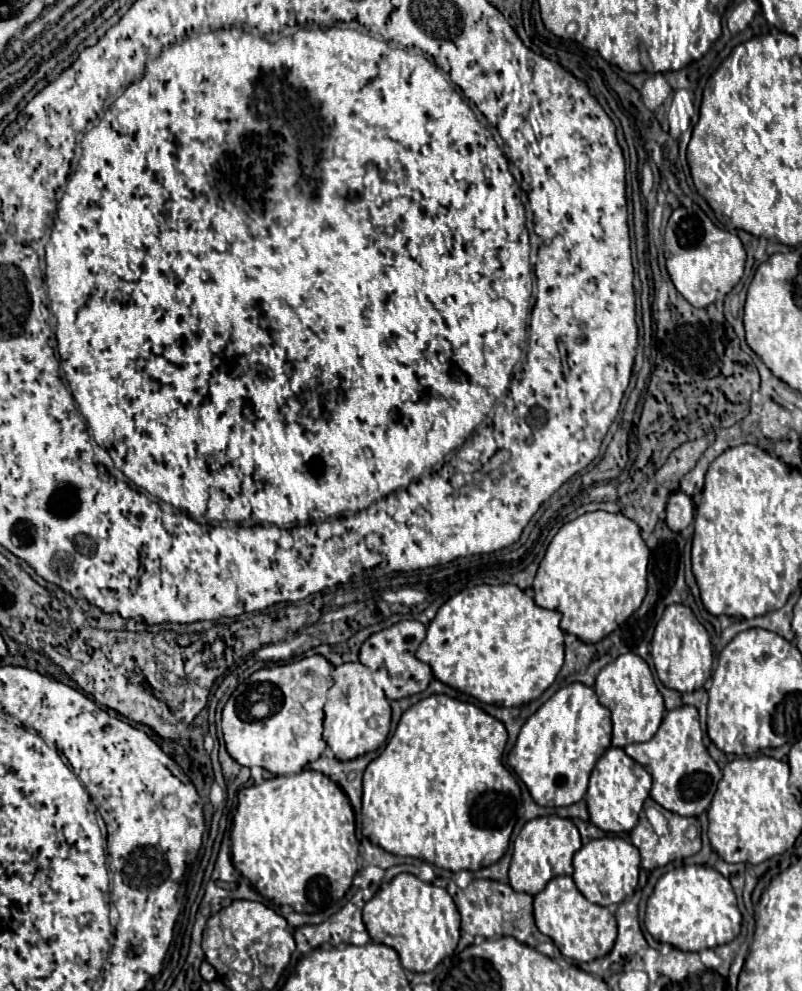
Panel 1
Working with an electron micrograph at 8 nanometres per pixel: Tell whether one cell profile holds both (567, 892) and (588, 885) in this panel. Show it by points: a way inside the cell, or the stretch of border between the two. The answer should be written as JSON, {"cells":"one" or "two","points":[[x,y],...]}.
{"cells":"two","points":[[572,875],[579,892],[589,902],[612,909]]}

